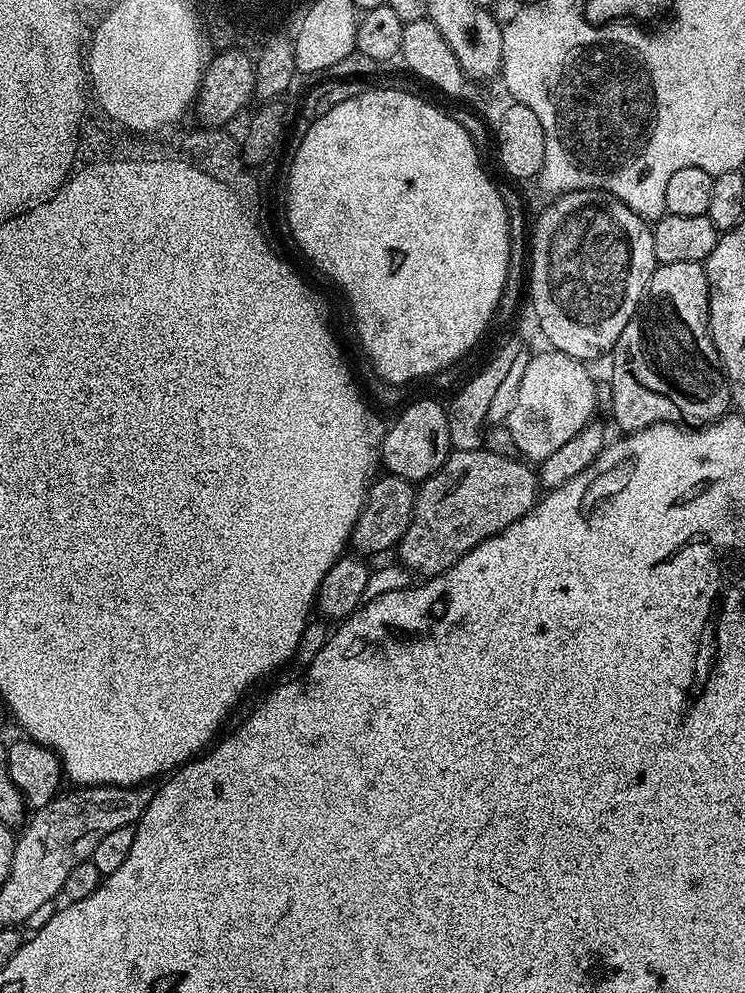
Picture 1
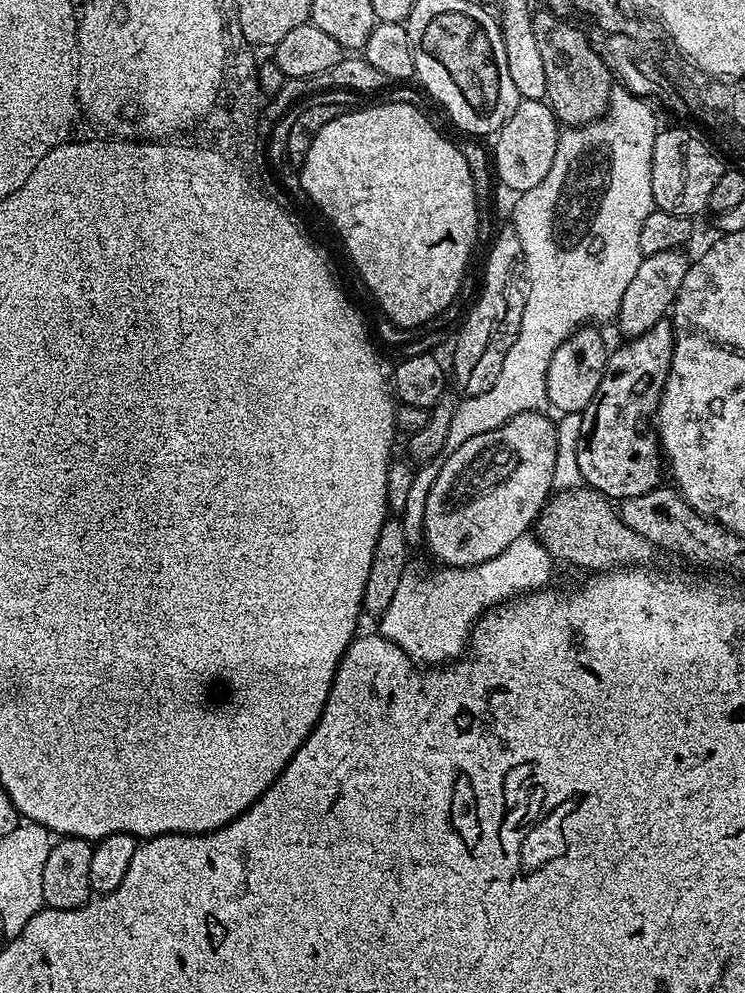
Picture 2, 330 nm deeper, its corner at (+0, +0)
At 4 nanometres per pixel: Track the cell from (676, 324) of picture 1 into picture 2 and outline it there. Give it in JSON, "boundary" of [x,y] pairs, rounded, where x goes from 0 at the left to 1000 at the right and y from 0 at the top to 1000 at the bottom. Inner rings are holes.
{"boundary":[[[895,321],[885,322],[872,332],[867,332],[867,336],[847,339],[834,350],[823,349],[816,356],[808,385],[777,420],[779,440],[773,456],[780,484],[788,490],[801,491],[823,506],[856,502],[856,497],[867,497],[887,486],[889,452],[878,424],[891,396],[891,386],[899,377],[903,356],[905,336]]]}

